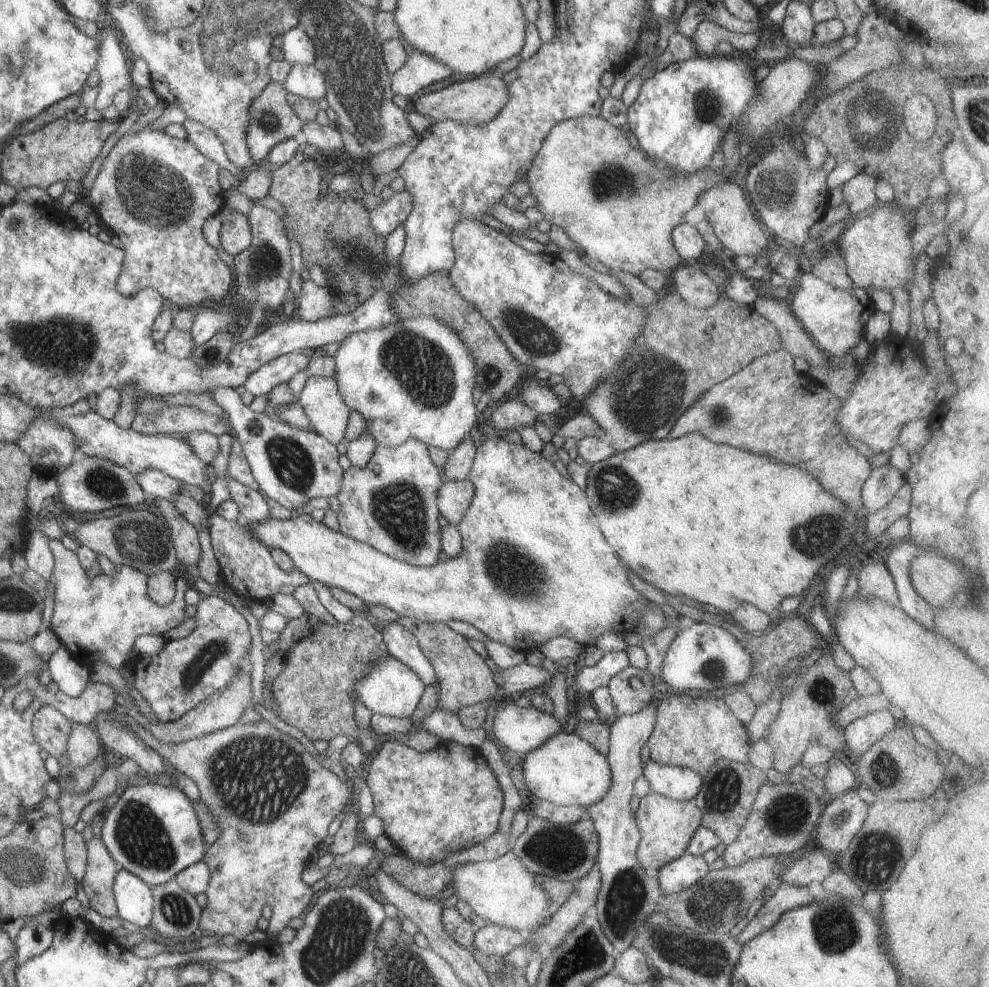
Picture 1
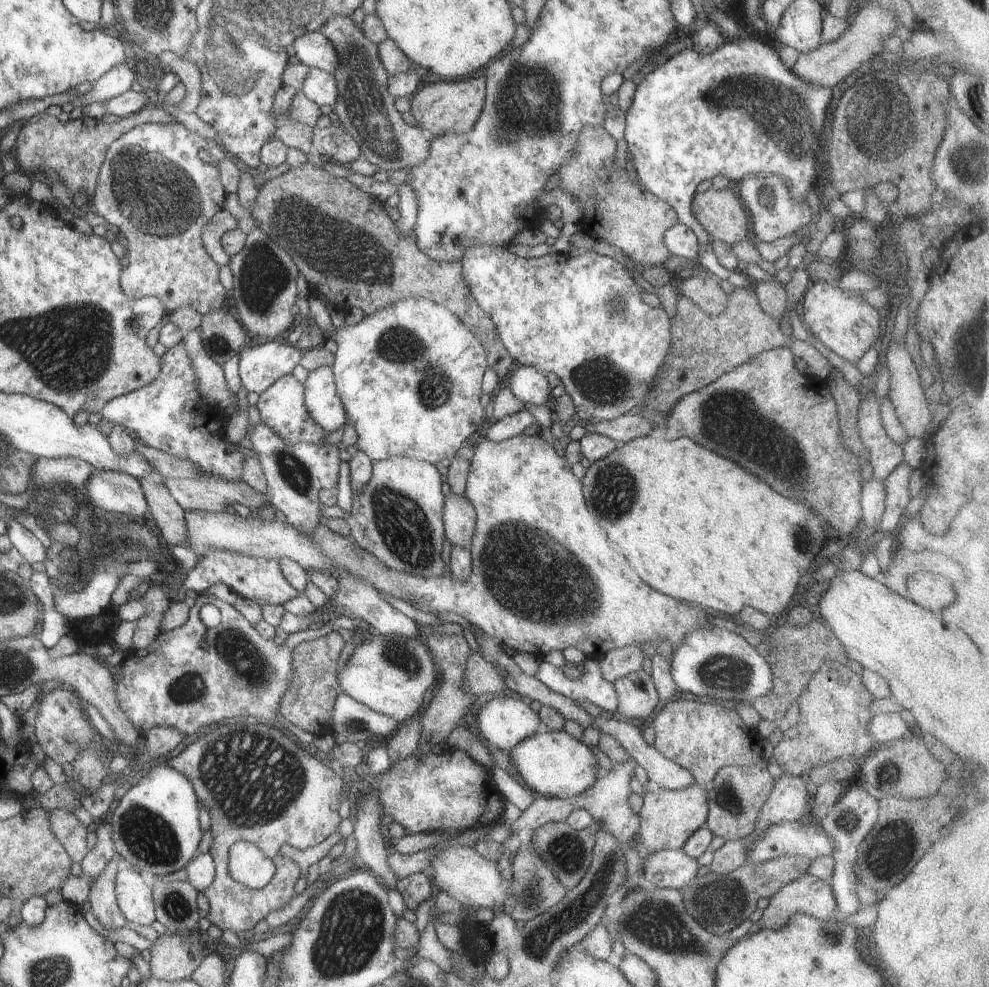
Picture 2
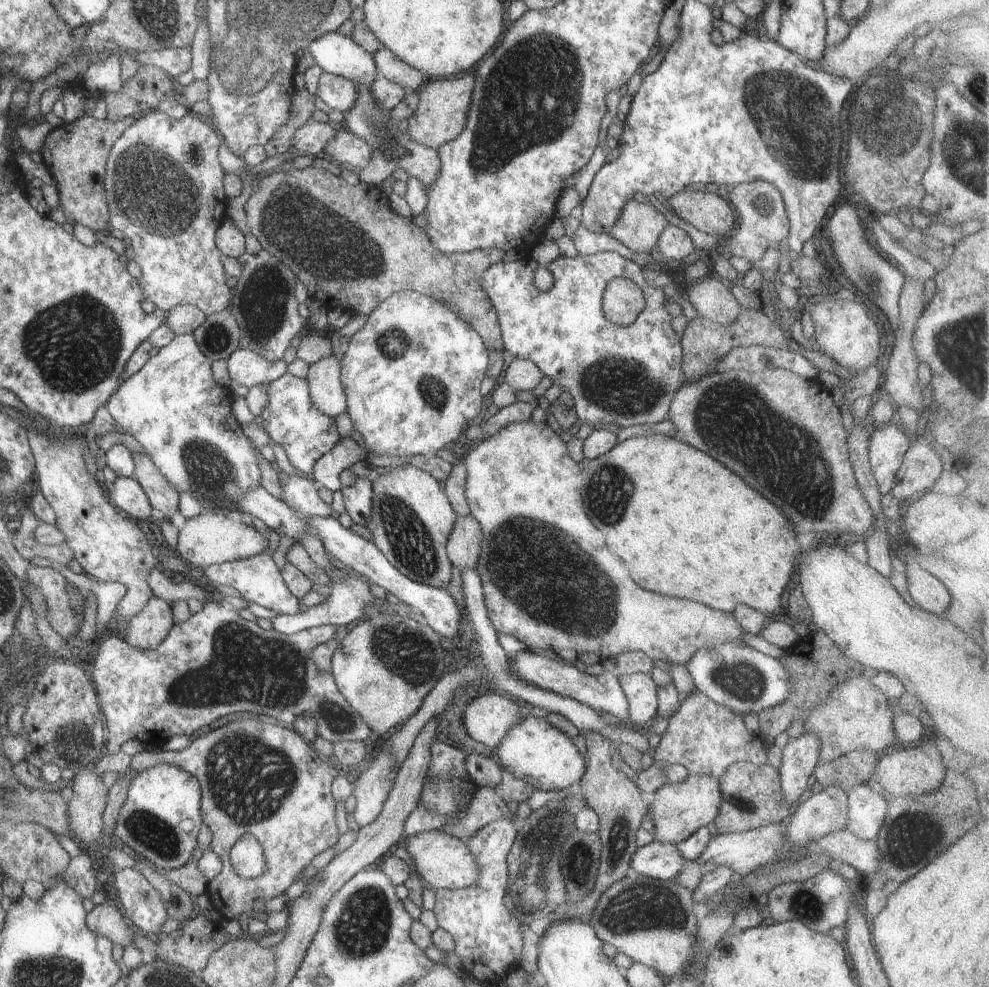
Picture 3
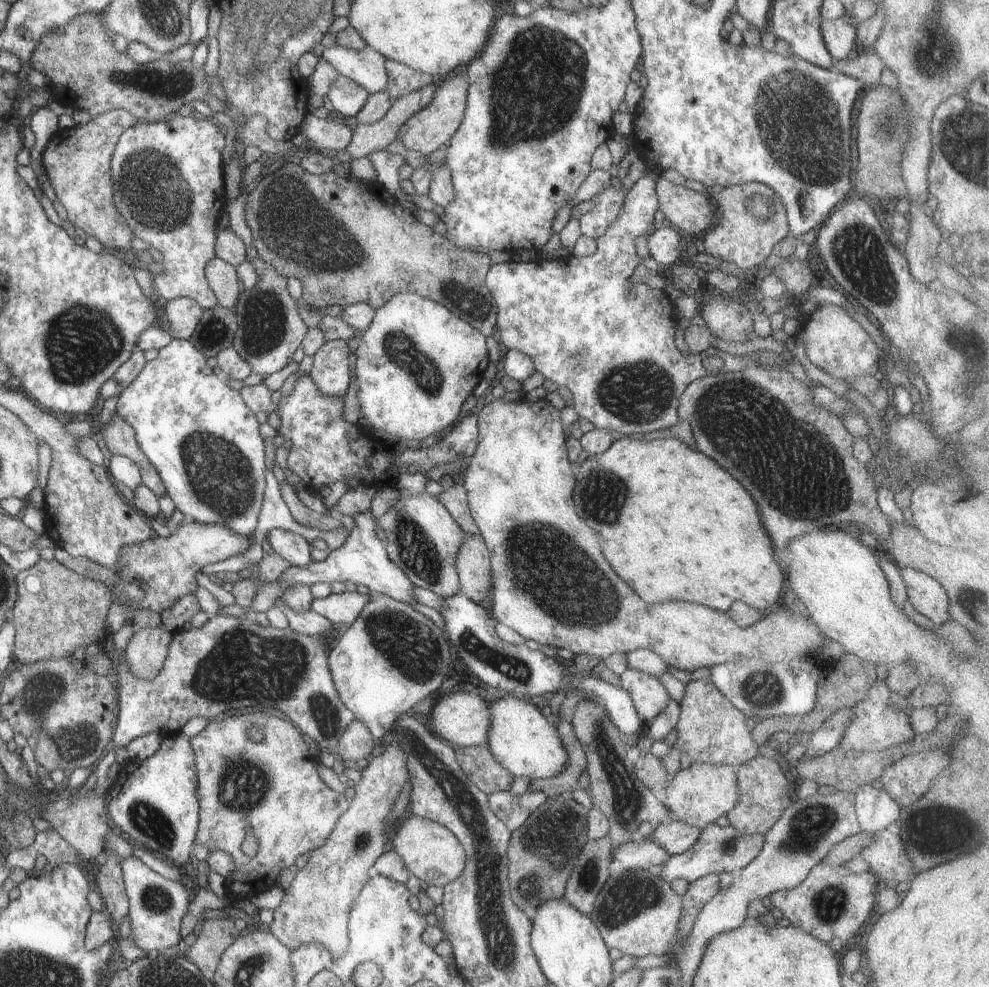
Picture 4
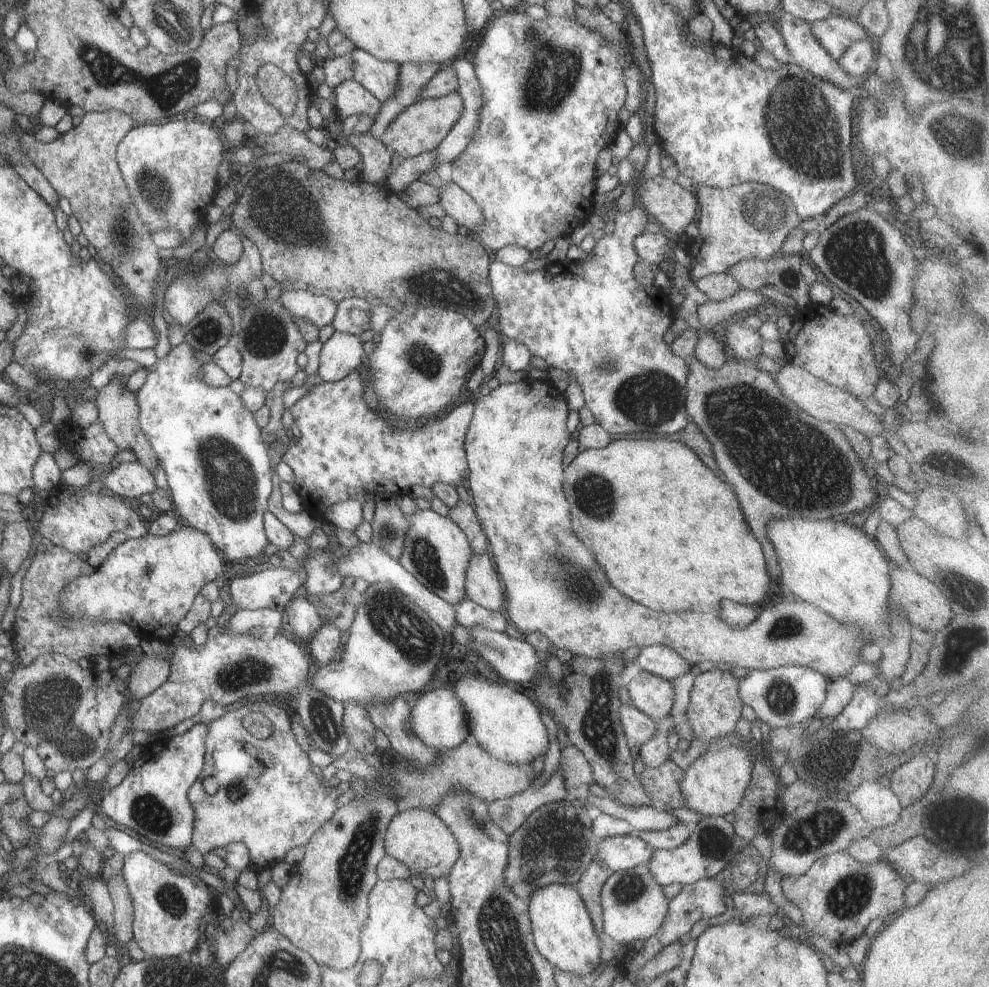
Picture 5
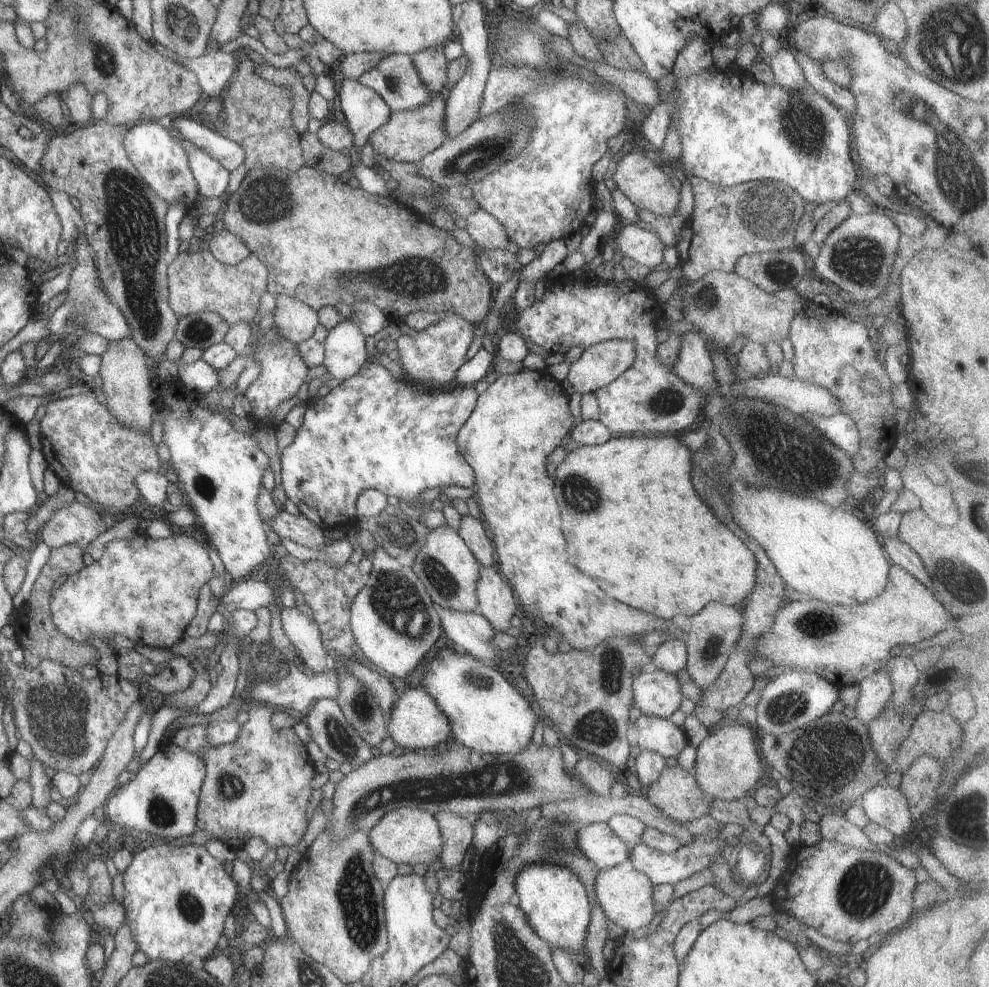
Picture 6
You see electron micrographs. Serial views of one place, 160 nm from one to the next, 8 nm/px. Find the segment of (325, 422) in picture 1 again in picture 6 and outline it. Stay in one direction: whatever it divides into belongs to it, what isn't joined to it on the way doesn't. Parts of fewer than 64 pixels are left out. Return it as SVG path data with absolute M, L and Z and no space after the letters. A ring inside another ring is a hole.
M346 319L328 332L323 343L323 365L332 378L344 381L360 371L368 361L365 343L366 337L356 322L348 322Z

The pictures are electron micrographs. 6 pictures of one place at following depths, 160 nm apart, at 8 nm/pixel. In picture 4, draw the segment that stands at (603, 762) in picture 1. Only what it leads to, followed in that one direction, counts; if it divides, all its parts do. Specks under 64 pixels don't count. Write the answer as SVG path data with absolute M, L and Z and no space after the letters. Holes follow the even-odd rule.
M499 693L488 699L489 731L486 744L494 758L514 776L541 779L558 774L567 765L567 754L561 743L556 722L547 719L541 708L526 698Z

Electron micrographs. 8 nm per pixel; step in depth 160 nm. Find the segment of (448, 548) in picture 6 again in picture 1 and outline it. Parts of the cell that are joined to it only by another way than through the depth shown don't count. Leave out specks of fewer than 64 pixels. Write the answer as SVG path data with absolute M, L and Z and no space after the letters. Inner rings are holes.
M416 439L388 448L378 445L363 468L350 467L343 472L340 492L341 510L337 514L339 531L369 544L391 559L417 567L438 563L442 535L438 518L437 494L442 486L438 468L432 463L427 446Z

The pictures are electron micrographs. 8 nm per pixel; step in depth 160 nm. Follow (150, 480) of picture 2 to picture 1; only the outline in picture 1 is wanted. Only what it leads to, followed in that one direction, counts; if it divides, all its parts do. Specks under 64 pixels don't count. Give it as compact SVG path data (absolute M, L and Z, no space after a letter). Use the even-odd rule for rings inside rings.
M154 499L151 507L156 508L171 530L171 543L174 545L177 560L185 565L197 566L201 556L197 528L177 511L172 500Z

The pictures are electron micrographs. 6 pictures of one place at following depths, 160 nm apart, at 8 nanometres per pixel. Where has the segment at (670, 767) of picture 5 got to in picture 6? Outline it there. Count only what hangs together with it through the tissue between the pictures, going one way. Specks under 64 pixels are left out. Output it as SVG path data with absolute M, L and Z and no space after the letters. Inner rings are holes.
M678 764L674 768L663 768L662 780L654 790L650 786L647 798L654 805L681 825L709 814L713 798L704 794L693 772L682 769Z

